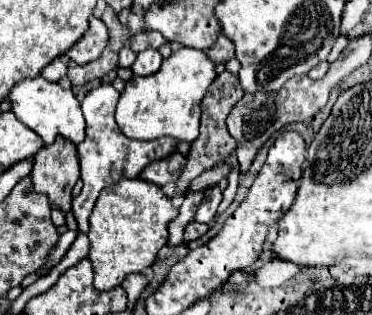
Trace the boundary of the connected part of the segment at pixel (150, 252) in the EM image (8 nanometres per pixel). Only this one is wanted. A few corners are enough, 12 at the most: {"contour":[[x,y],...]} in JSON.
{"contour":[[144,179],[100,193],[90,215],[94,287],[154,265],[178,217]]}

